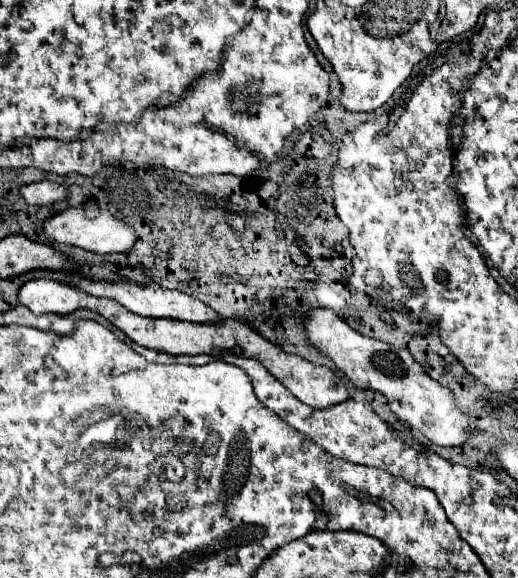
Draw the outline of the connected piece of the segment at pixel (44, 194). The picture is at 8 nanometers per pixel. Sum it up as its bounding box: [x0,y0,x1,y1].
[20,181,68,205]

